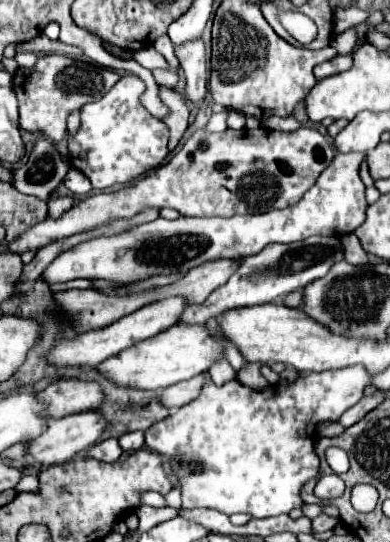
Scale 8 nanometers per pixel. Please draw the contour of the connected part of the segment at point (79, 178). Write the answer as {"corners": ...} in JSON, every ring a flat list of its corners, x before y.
{"corners":[[70,169,66,179,64,179,64,185,70,189,72,195,86,195,92,191,92,185,90,180,78,169]]}

